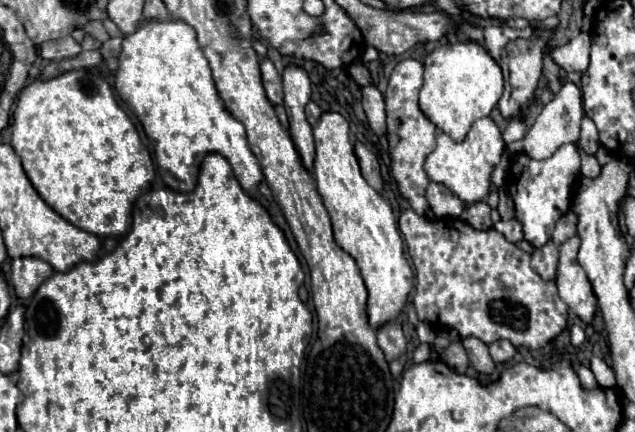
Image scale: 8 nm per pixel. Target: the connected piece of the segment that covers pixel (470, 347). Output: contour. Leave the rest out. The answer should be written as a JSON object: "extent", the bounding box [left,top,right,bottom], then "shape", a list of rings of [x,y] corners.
{"extent":[460,337,494,373],"shape":[[[462,337],[460,343],[464,345],[464,349],[468,353],[468,359],[478,373],[492,373],[494,371],[494,361],[488,353],[486,343],[482,343],[478,337]]]}

